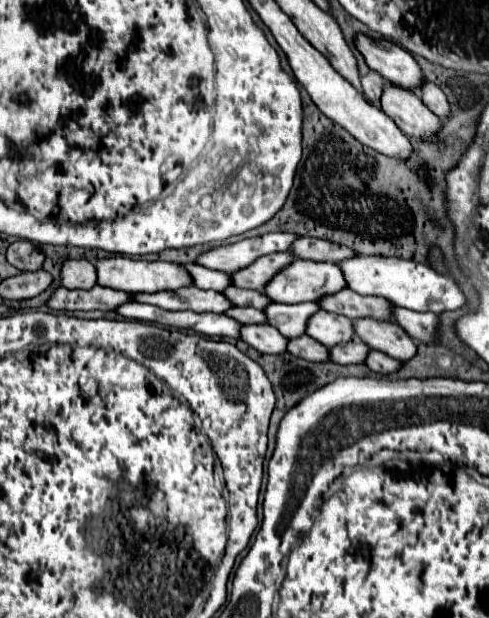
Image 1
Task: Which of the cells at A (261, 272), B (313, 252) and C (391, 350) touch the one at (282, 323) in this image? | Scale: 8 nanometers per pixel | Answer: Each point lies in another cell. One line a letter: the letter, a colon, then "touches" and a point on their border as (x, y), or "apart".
A: apart
B: apart
C: apart

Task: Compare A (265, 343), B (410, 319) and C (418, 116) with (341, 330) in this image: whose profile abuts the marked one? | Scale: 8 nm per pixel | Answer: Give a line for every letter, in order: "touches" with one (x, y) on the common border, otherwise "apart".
A: apart
B: apart
C: apart

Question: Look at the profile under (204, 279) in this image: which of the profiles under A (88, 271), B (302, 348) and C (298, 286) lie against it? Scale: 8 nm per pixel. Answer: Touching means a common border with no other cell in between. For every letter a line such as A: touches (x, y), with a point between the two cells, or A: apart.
A: apart
B: apart
C: apart

